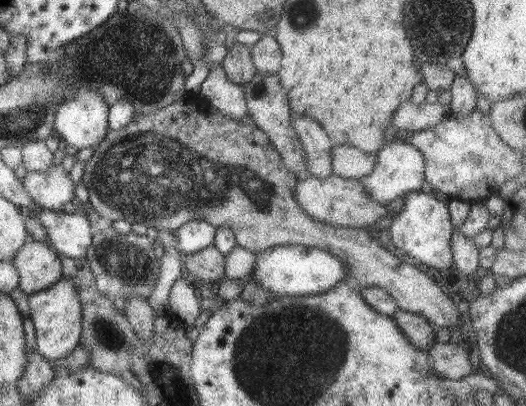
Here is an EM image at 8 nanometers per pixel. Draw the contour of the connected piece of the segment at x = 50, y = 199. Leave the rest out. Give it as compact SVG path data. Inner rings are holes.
M53 164L45 172L27 172L21 183L25 192L41 209L61 211L65 203L73 199L73 181L61 164Z

